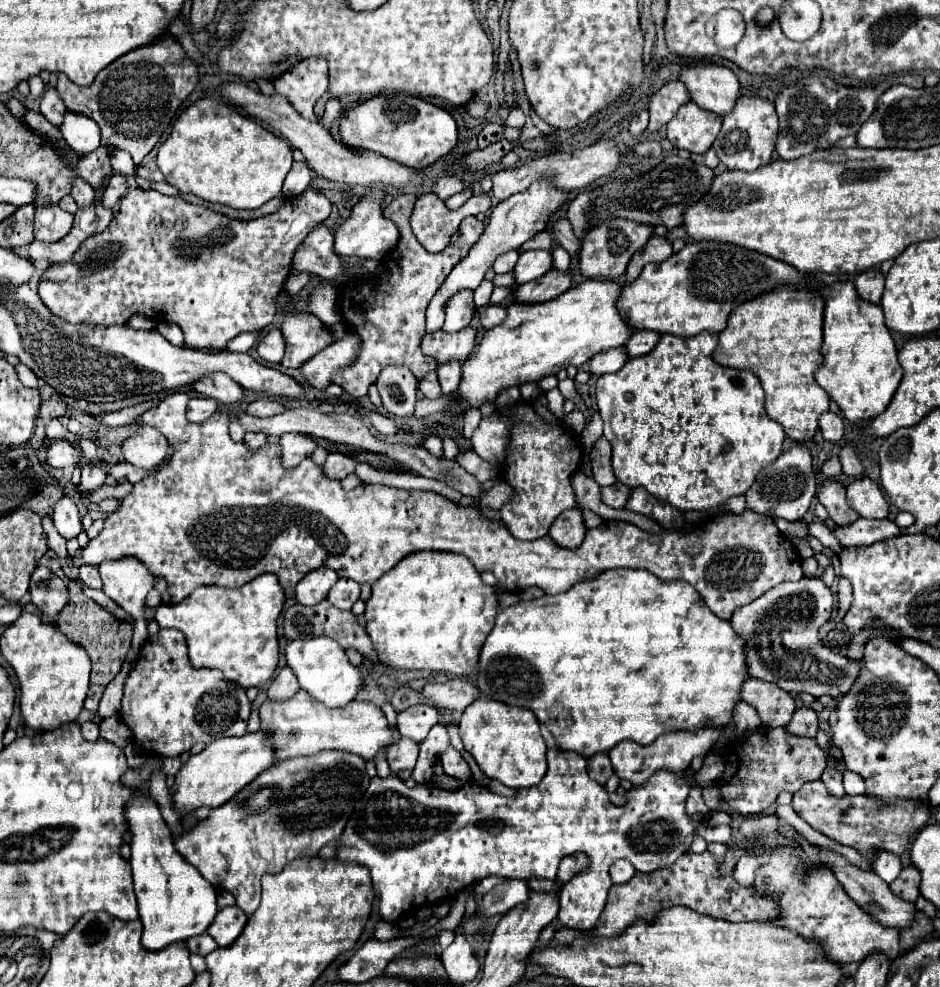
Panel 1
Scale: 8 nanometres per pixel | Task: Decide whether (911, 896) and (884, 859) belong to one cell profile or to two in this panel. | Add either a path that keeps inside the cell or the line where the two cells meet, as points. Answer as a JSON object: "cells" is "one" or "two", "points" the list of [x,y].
{"cells":"two","points":[[889,885],[891,882],[893,882],[893,880],[895,880],[895,878],[899,877],[902,868]]}

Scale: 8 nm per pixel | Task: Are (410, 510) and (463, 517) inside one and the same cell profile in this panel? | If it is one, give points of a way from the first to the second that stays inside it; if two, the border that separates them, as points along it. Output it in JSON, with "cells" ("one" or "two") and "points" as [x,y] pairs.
{"cells":"one","points":[[437,531]]}

